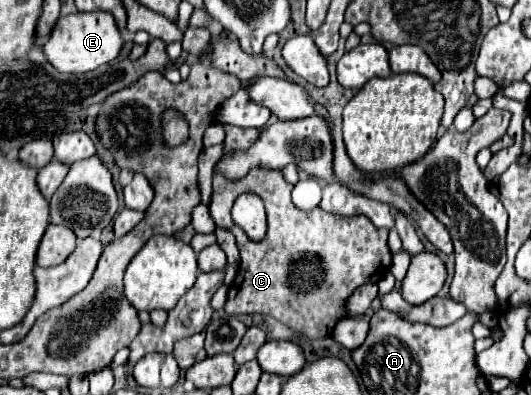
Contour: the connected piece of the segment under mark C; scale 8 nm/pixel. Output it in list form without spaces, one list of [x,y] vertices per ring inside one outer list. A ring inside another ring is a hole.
[[[253,168],[245,178],[237,182],[227,182],[221,176],[213,176],[213,196],[209,204],[209,214],[219,228],[225,228],[235,234],[237,248],[241,252],[239,272],[229,286],[229,298],[225,304],[225,312],[231,316],[239,314],[269,314],[289,326],[291,330],[305,334],[307,338],[325,338],[333,332],[335,324],[345,318],[345,300],[351,292],[367,282],[379,282],[389,266],[391,252],[387,248],[387,230],[379,230],[371,224],[367,216],[333,216],[323,208],[313,208],[309,212],[301,212],[291,202],[291,184],[281,176],[279,170]],[[243,192],[253,192],[263,198],[267,210],[267,234],[263,240],[251,240],[243,228],[239,228],[231,218],[231,206],[235,198]]]

